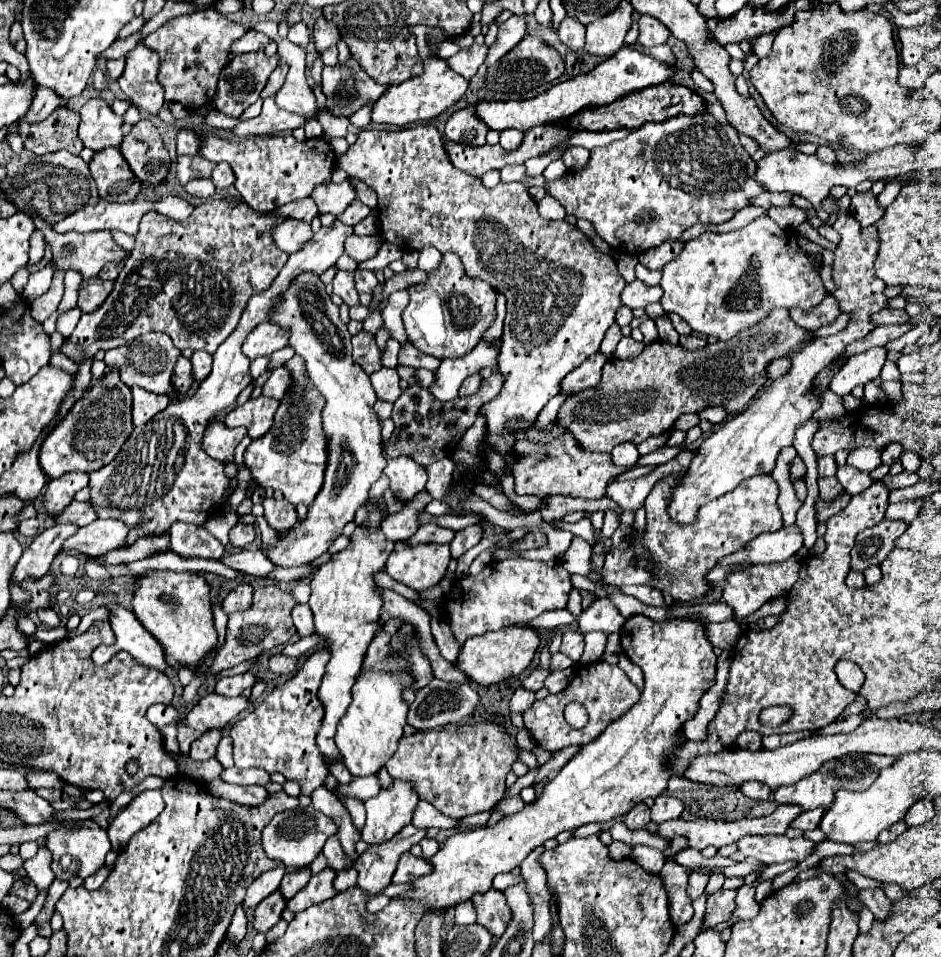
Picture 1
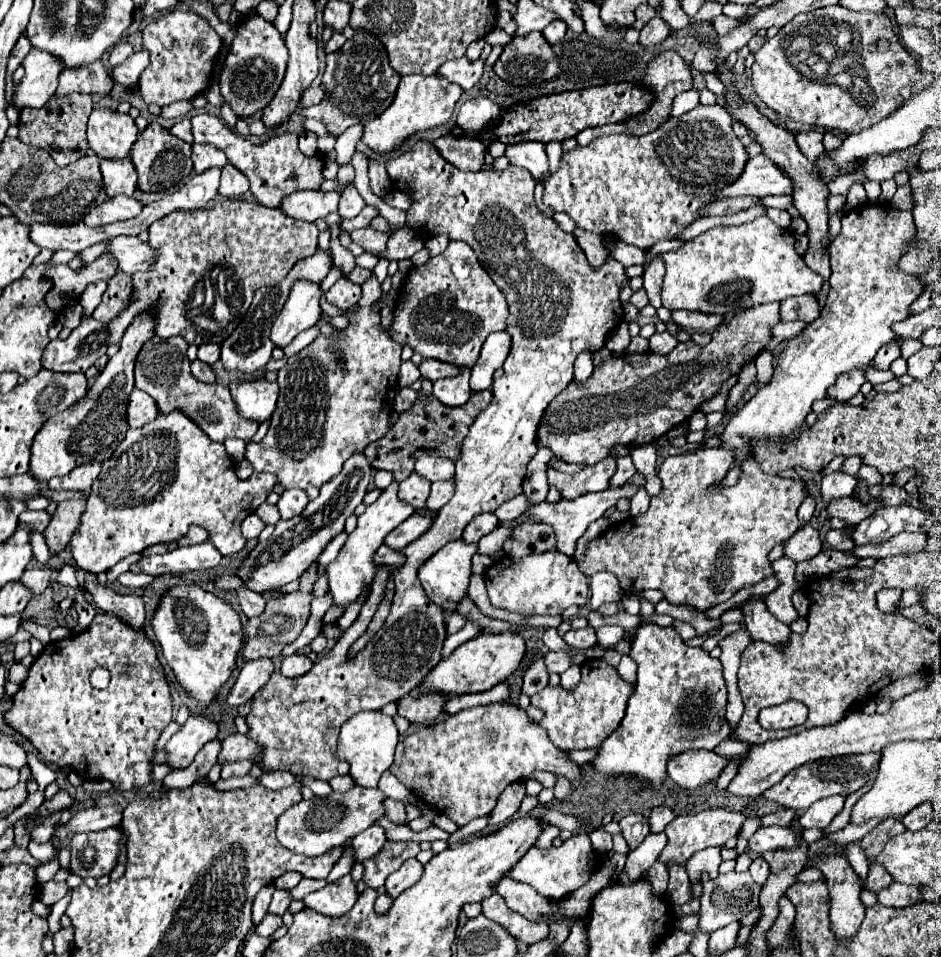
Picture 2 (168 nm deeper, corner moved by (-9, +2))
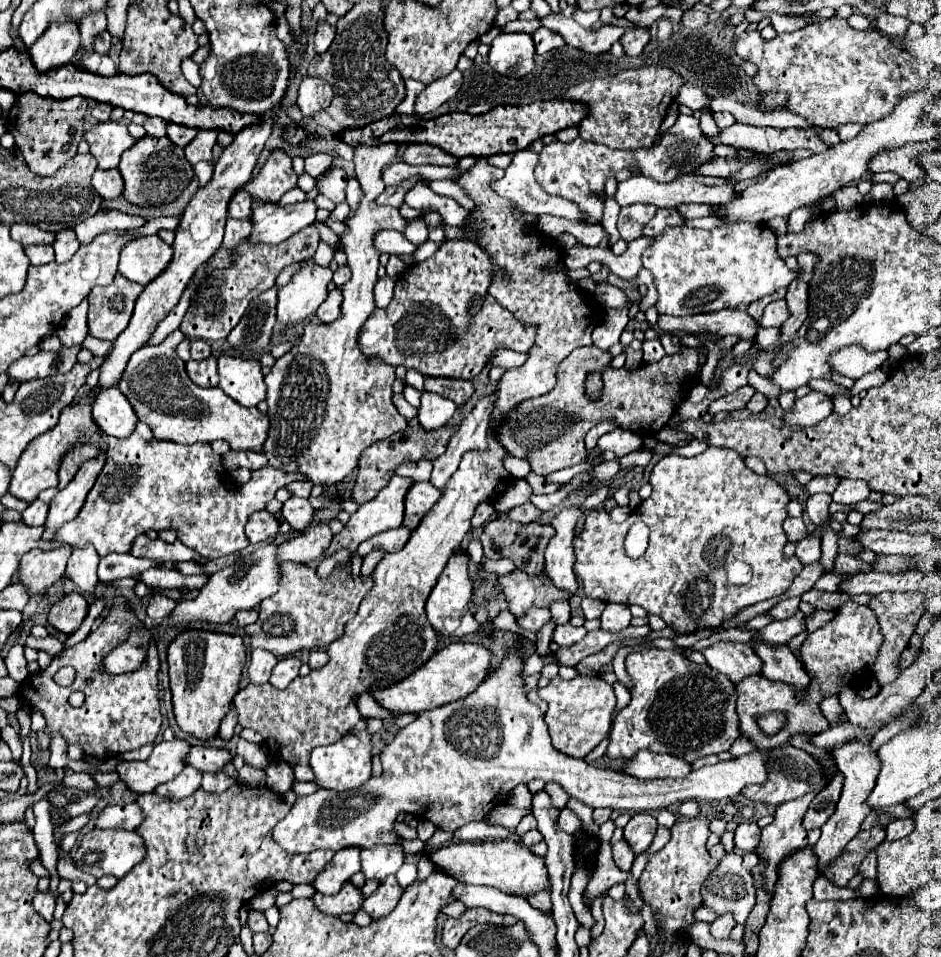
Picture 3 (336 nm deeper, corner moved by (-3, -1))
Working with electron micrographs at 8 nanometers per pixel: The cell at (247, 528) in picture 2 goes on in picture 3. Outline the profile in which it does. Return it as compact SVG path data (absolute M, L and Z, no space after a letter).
M258 511L246 523L246 535L250 543L262 543L266 539L272 539L278 535L278 531L280 531L280 521L268 511Z

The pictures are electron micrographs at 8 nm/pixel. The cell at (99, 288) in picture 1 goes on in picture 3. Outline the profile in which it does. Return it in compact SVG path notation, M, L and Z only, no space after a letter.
M116 275L108 287L94 287L88 295L88 333L96 339L116 341L126 329L134 303L144 291L142 285L128 281L124 275Z

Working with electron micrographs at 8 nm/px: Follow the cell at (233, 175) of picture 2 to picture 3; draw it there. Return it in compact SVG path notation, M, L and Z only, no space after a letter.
M240 189L230 201L230 217L248 219L252 213L252 195L246 189Z

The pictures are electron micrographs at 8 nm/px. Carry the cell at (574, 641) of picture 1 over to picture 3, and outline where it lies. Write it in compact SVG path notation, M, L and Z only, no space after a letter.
M564 623L564 625L556 627L552 641L558 643L558 647L570 647L572 643L578 643L584 635L586 635L584 627L574 627L570 623Z

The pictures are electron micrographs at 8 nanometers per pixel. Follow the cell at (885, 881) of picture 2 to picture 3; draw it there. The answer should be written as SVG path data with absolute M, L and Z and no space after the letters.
M876 849L868 851L866 859L864 859L862 865L860 865L860 873L862 873L864 877L868 877L868 879L876 879Z

